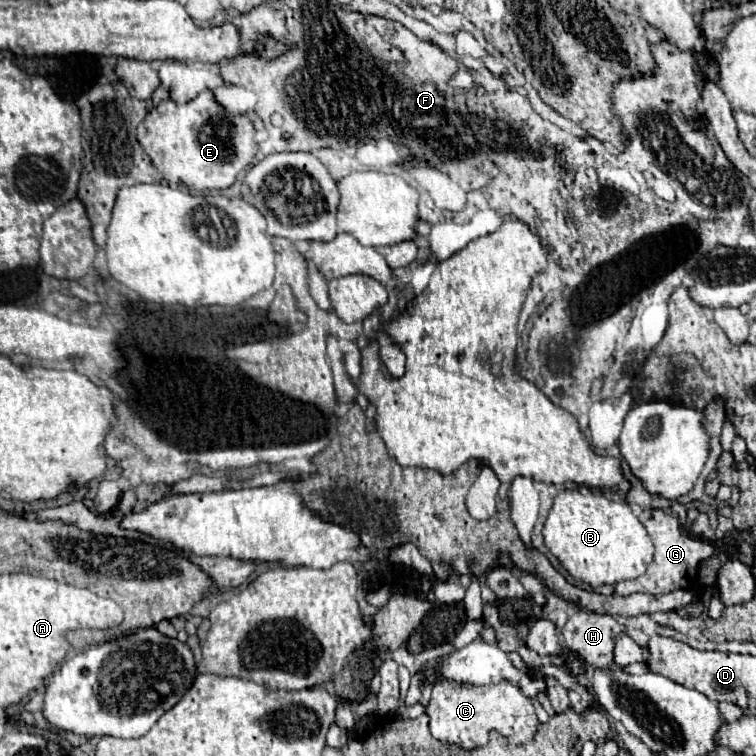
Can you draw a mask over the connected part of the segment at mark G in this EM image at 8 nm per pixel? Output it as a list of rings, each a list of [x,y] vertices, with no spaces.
[[[645,508],[639,512],[639,520],[641,524],[647,528],[647,534],[651,536],[653,544],[655,544],[655,558],[649,564],[647,572],[635,580],[627,580],[627,582],[619,582],[615,586],[615,592],[619,596],[629,596],[635,592],[645,592],[645,594],[667,594],[673,592],[677,588],[691,588],[697,582],[697,566],[701,560],[709,558],[715,548],[711,542],[705,540],[697,540],[693,536],[687,536],[685,530],[681,530],[679,520],[675,516],[671,516],[669,512],[663,510],[655,510],[655,508]]]

